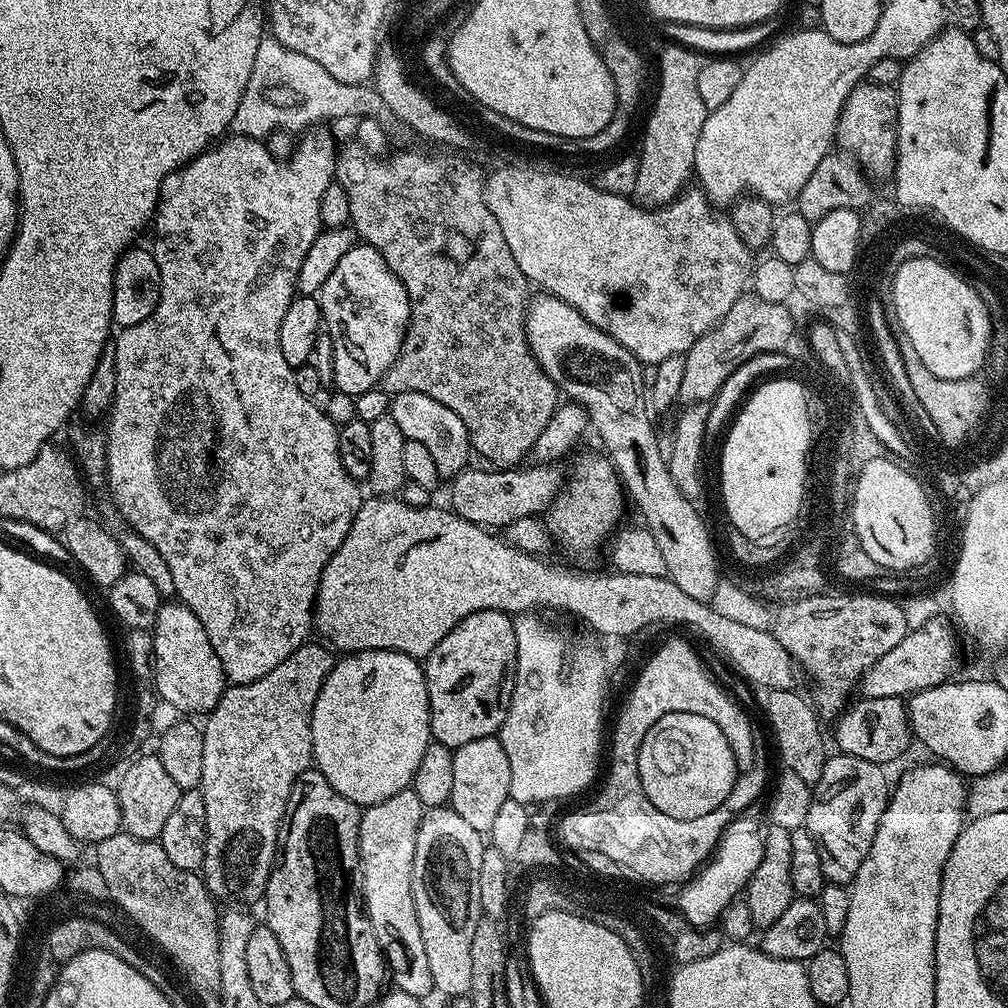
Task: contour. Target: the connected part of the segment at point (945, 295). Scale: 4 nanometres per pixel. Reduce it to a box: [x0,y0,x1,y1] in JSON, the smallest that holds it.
[890,260,988,378]

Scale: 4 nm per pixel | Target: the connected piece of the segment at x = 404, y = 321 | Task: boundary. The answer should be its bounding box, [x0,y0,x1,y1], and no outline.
[318,242,412,397]

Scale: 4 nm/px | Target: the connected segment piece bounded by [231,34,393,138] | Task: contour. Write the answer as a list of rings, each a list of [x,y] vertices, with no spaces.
[[[270,34],[265,35],[258,46],[258,58],[254,58],[254,70],[250,70],[250,82],[246,82],[242,102],[234,113],[231,131],[237,136],[253,138],[267,138],[272,132],[300,134],[319,125],[316,124],[319,120],[336,120],[339,116],[374,116],[381,122],[393,119],[375,87],[338,82],[314,58],[306,58],[306,54],[298,54]]]

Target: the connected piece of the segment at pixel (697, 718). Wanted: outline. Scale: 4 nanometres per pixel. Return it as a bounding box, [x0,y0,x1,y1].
[638,712,738,820]

